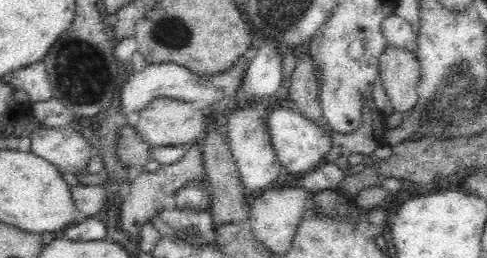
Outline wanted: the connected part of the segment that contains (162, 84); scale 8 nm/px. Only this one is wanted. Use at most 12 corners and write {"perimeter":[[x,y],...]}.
{"perimeter":[[174,63],[147,64],[120,87],[119,112],[158,97],[200,106],[234,98],[246,68],[201,77]]}

